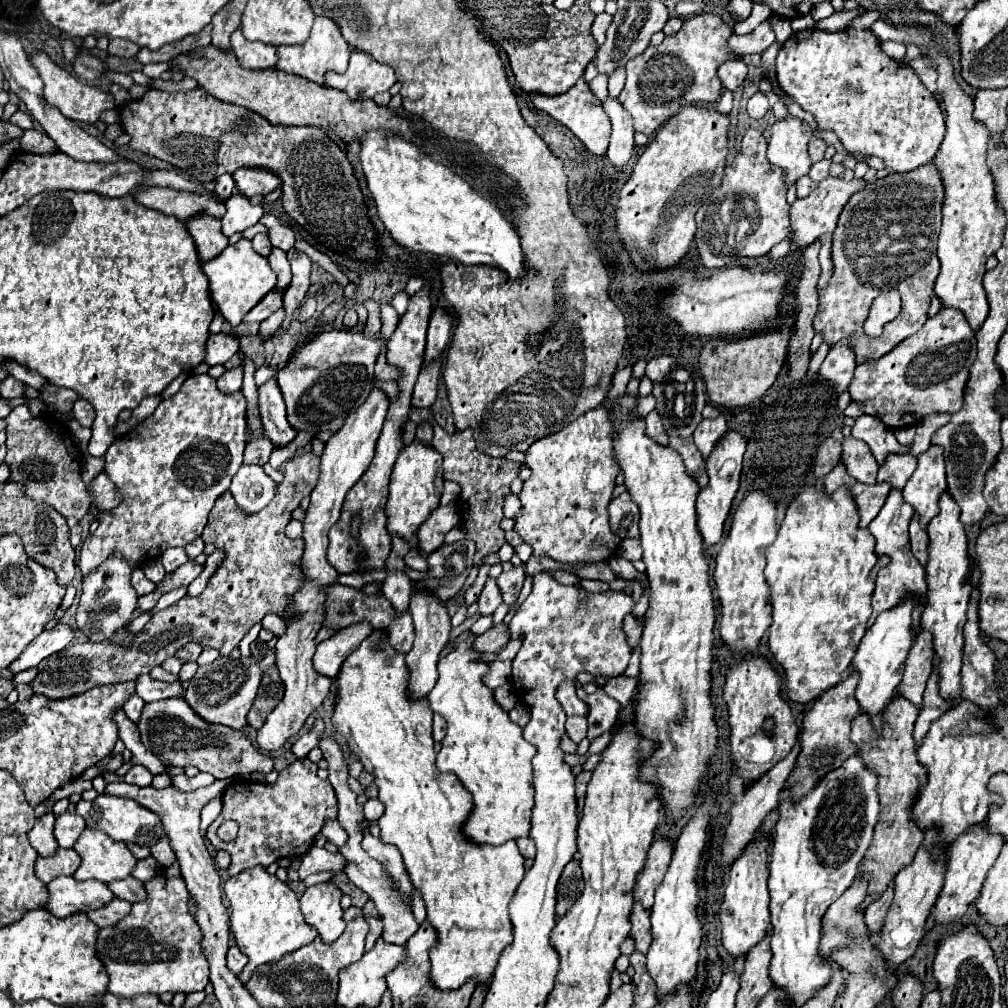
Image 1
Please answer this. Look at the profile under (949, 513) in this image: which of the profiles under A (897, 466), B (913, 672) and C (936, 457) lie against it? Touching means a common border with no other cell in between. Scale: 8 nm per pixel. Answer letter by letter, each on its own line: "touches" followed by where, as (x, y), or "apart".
A: apart
B: touches (933, 643)
C: touches (937, 506)

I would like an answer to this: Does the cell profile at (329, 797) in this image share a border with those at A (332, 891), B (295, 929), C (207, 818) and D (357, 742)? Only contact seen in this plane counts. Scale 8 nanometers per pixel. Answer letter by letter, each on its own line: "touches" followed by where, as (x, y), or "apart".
A: apart
B: touches (248, 868)
C: touches (215, 818)
D: apart

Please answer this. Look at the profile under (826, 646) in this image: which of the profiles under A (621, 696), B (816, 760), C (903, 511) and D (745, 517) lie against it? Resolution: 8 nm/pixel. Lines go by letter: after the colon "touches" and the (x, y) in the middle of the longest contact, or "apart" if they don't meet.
A: apart
B: touches (833, 686)
C: touches (874, 541)
D: touches (767, 582)

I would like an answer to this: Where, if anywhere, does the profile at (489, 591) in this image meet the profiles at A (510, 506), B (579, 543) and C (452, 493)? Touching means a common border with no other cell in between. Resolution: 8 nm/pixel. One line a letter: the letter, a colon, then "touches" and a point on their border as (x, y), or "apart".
A: apart
B: apart
C: apart

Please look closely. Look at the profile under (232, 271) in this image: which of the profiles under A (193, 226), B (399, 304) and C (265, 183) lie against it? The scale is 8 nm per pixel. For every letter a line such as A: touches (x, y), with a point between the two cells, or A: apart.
A: touches (215, 255)
B: apart
C: apart

